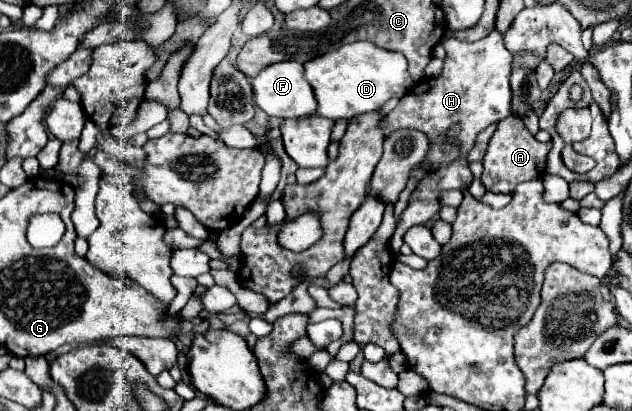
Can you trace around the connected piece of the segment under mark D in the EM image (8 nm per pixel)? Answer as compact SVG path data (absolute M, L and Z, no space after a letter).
M371 42L345 44L333 52L327 52L305 64L305 78L311 84L319 108L315 116L339 120L353 118L379 110L387 100L401 98L413 88L413 80L407 72L407 62L403 54L389 52L373 46Z

